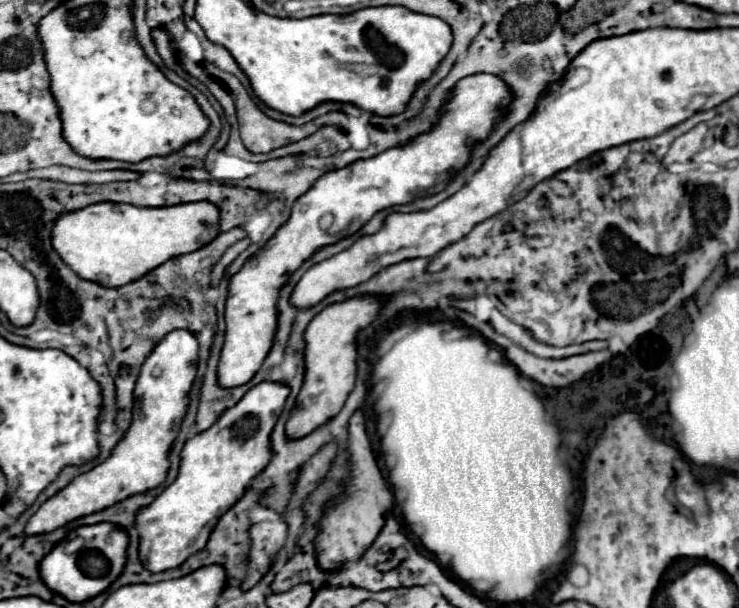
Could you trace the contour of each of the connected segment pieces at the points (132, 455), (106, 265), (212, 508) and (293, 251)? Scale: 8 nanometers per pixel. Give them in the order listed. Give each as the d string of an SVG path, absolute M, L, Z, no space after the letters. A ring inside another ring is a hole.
M189 331L167 333L141 367L135 385L137 405L133 409L133 421L127 435L117 443L107 461L79 475L55 497L45 501L39 507L39 511L29 519L25 535L51 533L79 517L103 511L127 497L159 487L167 479L171 467L169 451L179 435L183 417L189 409L189 391L197 377L197 363L199 363L197 339L193 339Z
M209 201L197 203L181 203L173 207L137 207L127 203L95 203L85 209L65 213L57 219L53 227L53 247L61 255L61 259L77 273L81 279L101 283L103 287L121 287L125 283L133 283L157 269L171 257L193 253L203 245L211 243L219 233L219 209Z
M263 381L251 387L243 399L227 409L207 431L191 437L181 451L177 479L145 509L137 513L139 559L145 569L159 573L179 567L205 547L217 519L225 515L247 491L249 483L273 457L271 431L289 395L285 383Z
M489 73L469 75L457 83L457 87L453 91L453 99L445 105L445 113L443 113L439 125L433 127L429 133L419 135L415 141L411 141L403 147L383 151L383 153L369 157L369 159L359 159L343 169L329 171L321 179L317 179L317 183L303 197L299 197L295 201L289 221L267 241L267 245L261 251L257 251L257 263L255 263L255 255L253 255L253 259L249 259L243 265L243 269L239 273L235 273L229 281L229 295L227 295L227 309L225 309L227 333L225 333L225 345L221 349L221 359L219 359L219 367L217 367L219 385L221 387L243 385L259 371L259 367L263 365L263 361L269 355L273 341L275 341L279 291L289 281L289 277L303 265L303 261L307 261L321 247L333 245L333 243L337 243L337 239L345 239L345 237L357 233L377 211L383 211L393 205L405 205L405 203L411 203L419 197L435 195L435 193L443 191L451 183L453 175L457 175L457 171L461 171L461 167L465 167L465 163L469 163L469 143L479 143L481 139L485 139L485 135L489 135L489 131L493 131L493 127L497 125L497 119L501 119L501 115L505 115L505 103L509 103L509 87L505 87L503 79L497 79L497 75L489 75ZM325 213L331 213L335 217L333 225L327 231L323 231L319 227L319 219Z

